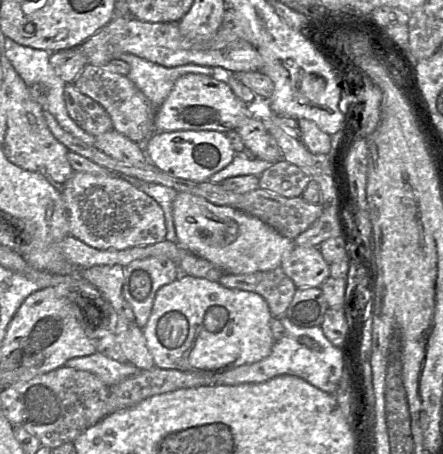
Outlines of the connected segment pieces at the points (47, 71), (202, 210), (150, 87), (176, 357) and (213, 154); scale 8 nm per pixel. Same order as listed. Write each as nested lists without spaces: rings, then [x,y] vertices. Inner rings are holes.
[[[9,38],[5,39],[4,48],[6,57],[24,83],[28,87],[31,87],[34,84],[43,87],[43,92],[45,93],[45,101],[42,105],[43,110],[50,112],[65,131],[89,145],[94,145],[95,136],[80,128],[68,114],[63,95],[66,83],[55,73],[51,66],[49,62],[50,52],[22,46]]]
[[[178,192],[174,199],[173,220],[178,244],[211,262],[224,274],[250,274],[275,269],[295,247],[294,239],[281,235],[259,218],[186,192]]]
[[[128,53],[121,54],[119,59],[125,61],[130,67],[129,73],[126,77],[132,81],[135,86],[151,101],[155,109],[158,109],[165,101],[172,91],[174,83],[181,76],[186,74],[203,74],[212,77],[214,73],[213,67],[200,66],[196,64],[164,67]]]
[[[188,275],[161,287],[155,296],[150,317],[142,329],[155,366],[183,372],[219,374],[266,358],[274,338],[270,328],[272,314],[265,299],[251,291],[230,289],[219,282]]]
[[[178,130],[155,132],[142,146],[149,161],[171,176],[195,182],[206,182],[229,165],[236,155],[224,132],[214,130]]]

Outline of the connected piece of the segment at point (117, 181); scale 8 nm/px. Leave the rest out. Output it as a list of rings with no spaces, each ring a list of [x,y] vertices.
[[[74,172],[61,191],[68,214],[69,235],[99,250],[125,250],[148,246],[165,240],[167,228],[164,212],[158,202],[120,175],[94,175]]]

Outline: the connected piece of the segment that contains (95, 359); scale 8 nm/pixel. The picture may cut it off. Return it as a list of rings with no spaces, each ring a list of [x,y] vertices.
[[[97,352],[90,356],[72,358],[65,366],[90,372],[109,387],[139,372],[131,363],[120,363]]]

